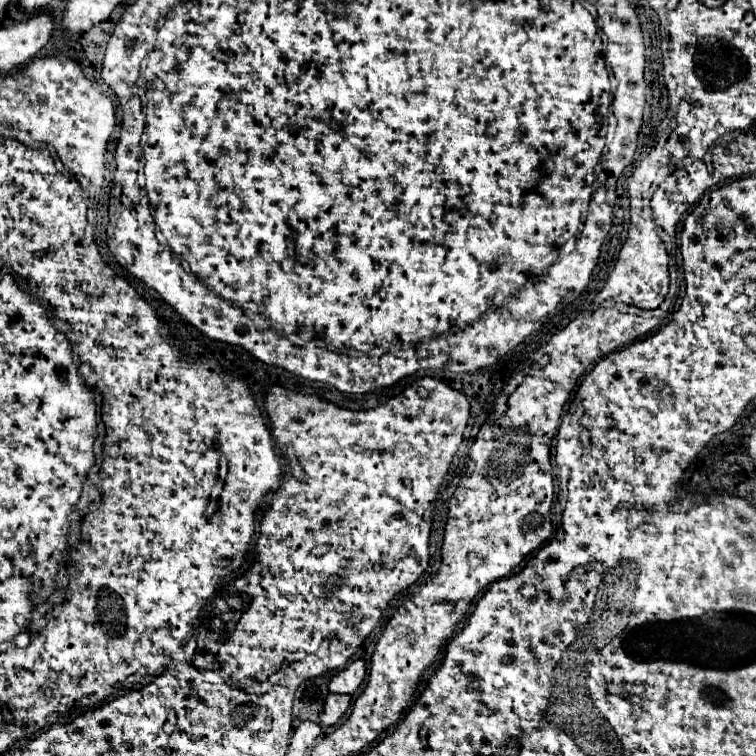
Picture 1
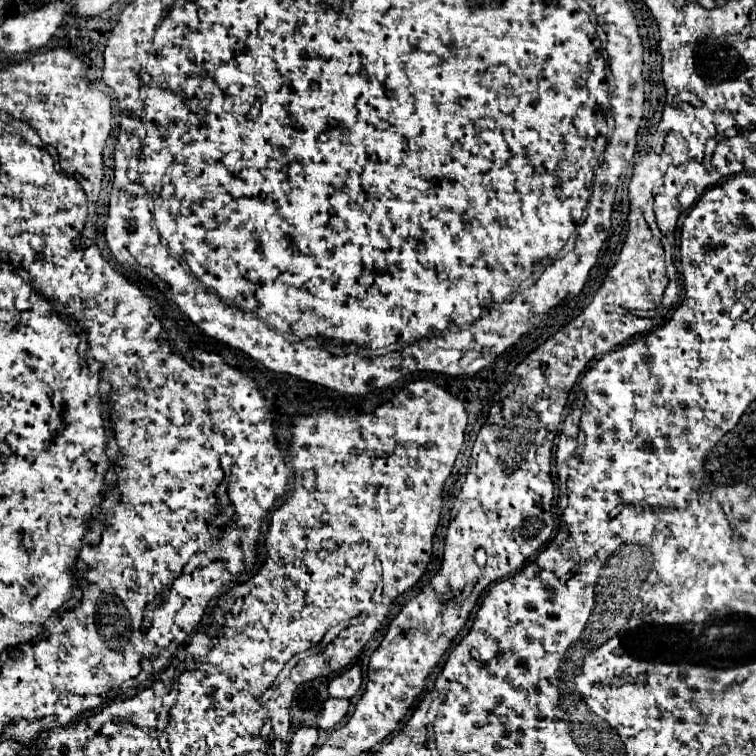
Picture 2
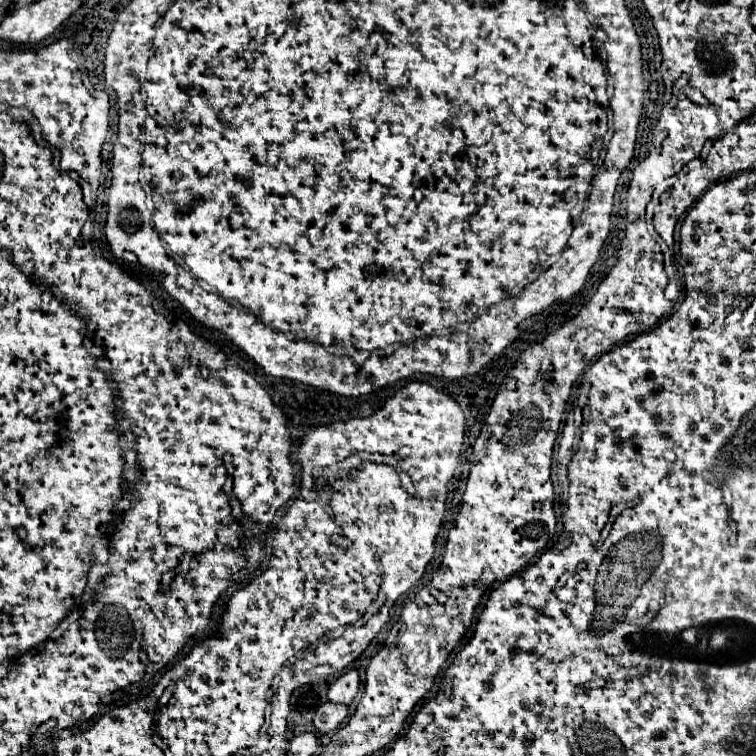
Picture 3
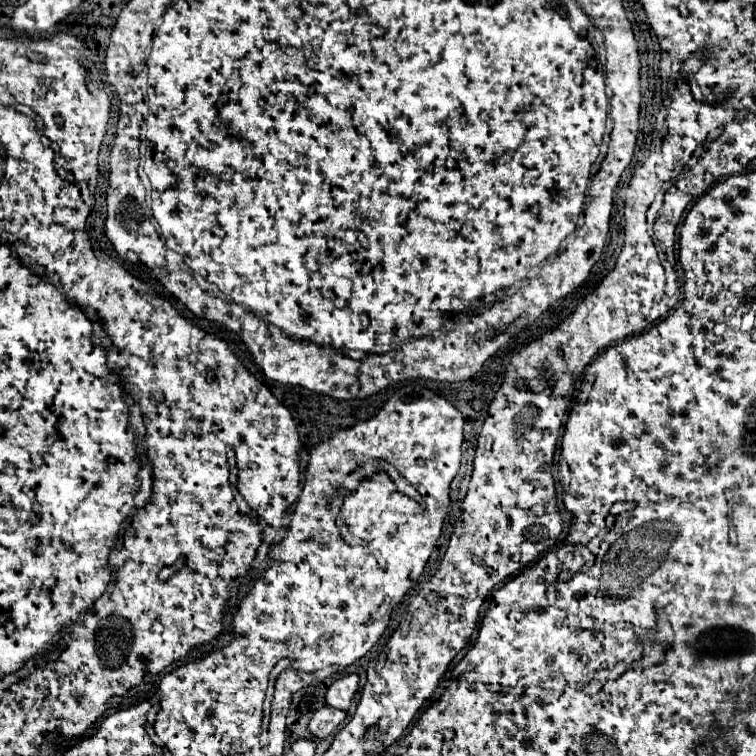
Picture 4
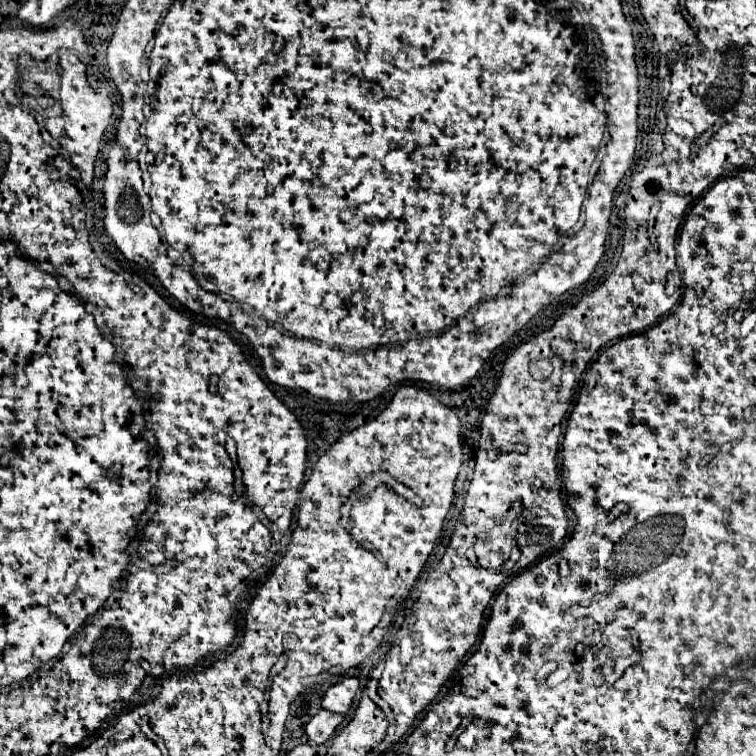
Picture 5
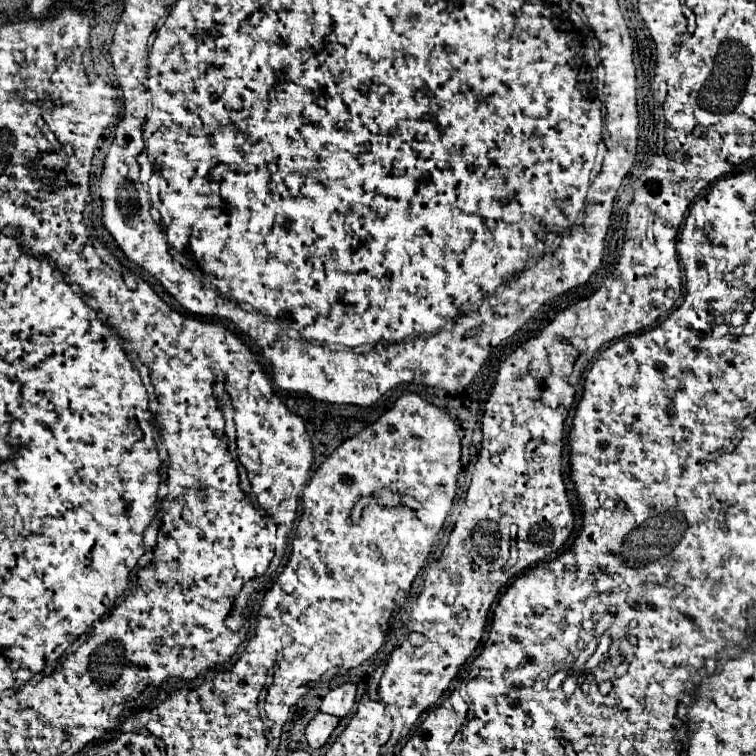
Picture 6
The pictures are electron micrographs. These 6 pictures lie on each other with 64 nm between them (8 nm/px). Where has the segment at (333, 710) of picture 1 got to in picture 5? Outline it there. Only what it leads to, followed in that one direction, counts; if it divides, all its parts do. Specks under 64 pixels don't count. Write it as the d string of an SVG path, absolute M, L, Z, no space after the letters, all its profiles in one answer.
M320 710L308 724L306 724L306 734L312 744L324 744L336 730L336 726L344 720L342 714L330 712L330 710Z

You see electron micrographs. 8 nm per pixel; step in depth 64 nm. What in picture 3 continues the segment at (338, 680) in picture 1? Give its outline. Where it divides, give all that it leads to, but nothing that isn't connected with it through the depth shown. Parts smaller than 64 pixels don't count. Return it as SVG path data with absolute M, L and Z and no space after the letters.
M356 668L346 670L340 678L336 678L328 688L328 700L336 704L350 704L360 688L360 676Z

